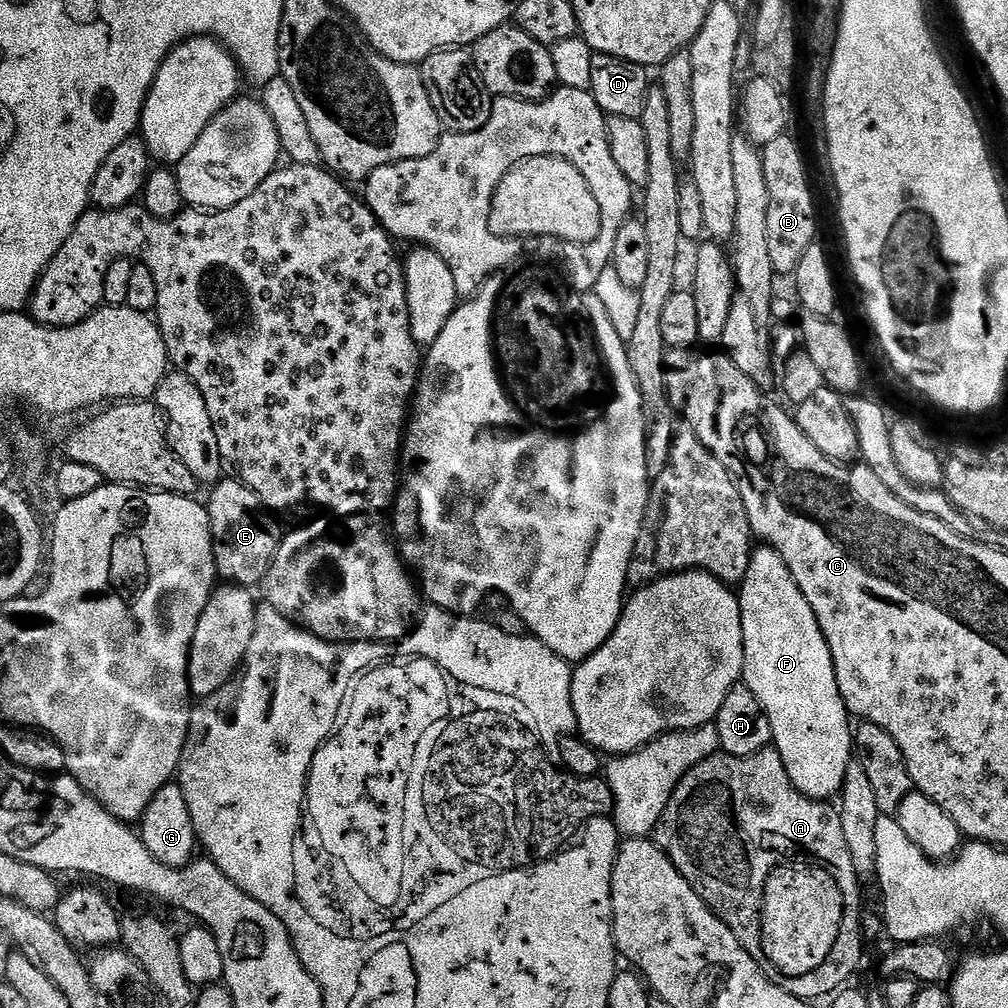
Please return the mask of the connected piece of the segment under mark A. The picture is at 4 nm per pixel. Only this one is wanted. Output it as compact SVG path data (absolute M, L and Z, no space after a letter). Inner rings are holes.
M769 746L749 756L730 756L719 751L698 762L678 782L656 827L654 843L668 855L670 862L674 862L678 874L682 874L682 878L694 886L698 898L702 898L708 909L732 931L734 938L742 942L746 954L761 965L765 963L760 941L761 893L769 874L783 865L789 859L787 856L801 856L801 861L824 868L837 883L844 899L841 932L822 966L801 977L777 975L776 984L799 1000L815 1002L823 996L828 998L839 992L859 970L864 960L864 938L860 934L862 877L854 870L854 858L850 858L850 846L846 846L846 838L842 834L842 818L831 803L811 800L809 796L801 794L794 782L790 782L790 774L786 774L786 766L775 747Z

